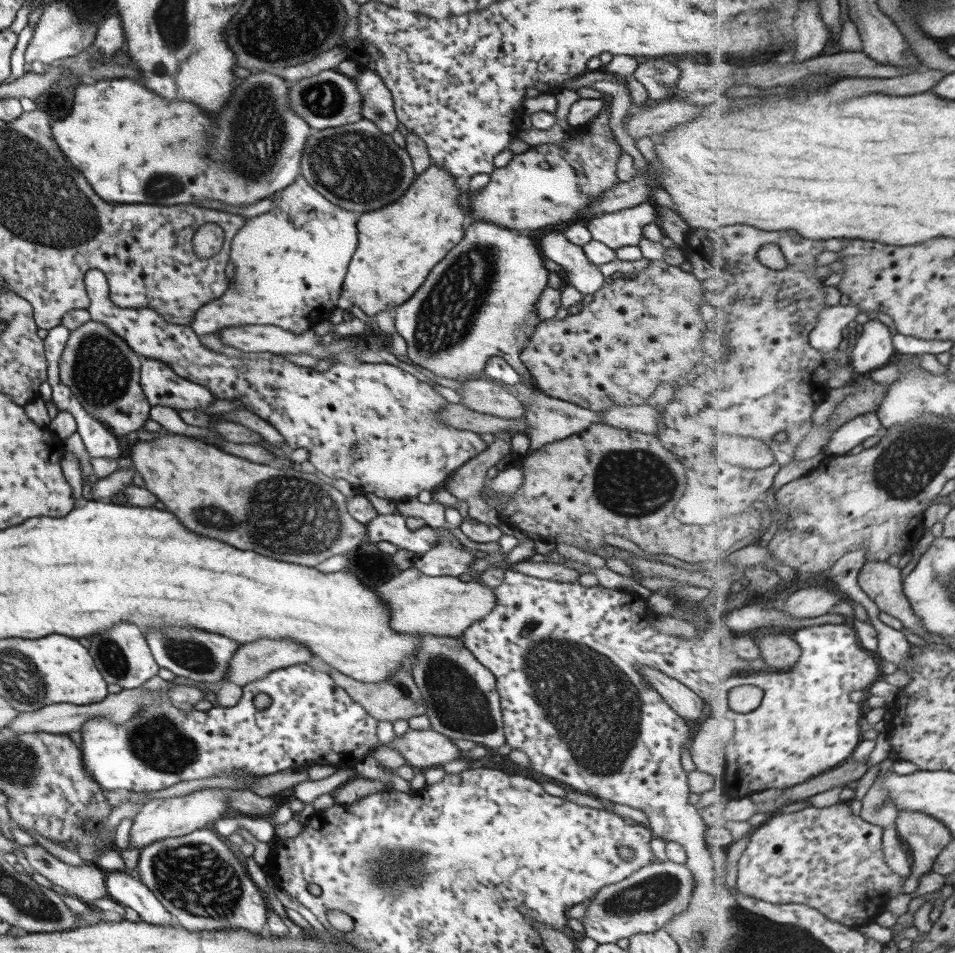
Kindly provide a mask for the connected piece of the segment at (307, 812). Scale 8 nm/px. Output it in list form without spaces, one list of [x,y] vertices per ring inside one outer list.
[[[352,767],[352,769],[349,769],[348,771],[345,771],[344,769],[336,770],[336,772],[328,778],[305,781],[293,787],[294,796],[296,796],[298,800],[305,802],[304,809],[297,812],[298,817],[296,819],[298,822],[302,825],[307,823],[310,815],[315,811],[312,803],[313,800],[316,800],[316,798],[326,793],[333,794],[337,788],[354,778],[363,777],[355,770],[355,767]]]

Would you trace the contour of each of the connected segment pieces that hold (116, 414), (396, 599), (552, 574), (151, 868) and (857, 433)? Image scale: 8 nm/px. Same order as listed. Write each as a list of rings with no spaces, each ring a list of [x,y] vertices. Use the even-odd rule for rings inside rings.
[[[90,319],[71,331],[61,354],[58,374],[93,419],[106,425],[116,436],[144,426],[151,404],[141,387],[141,357],[128,343],[101,322]]]
[[[410,567],[381,586],[373,586],[376,596],[382,597],[390,608],[390,626],[398,634],[412,636],[460,638],[470,625],[490,615],[496,607],[496,594],[478,580],[460,577],[430,577]]]
[[[525,559],[512,564],[510,568],[520,572],[520,574],[526,574],[526,576],[542,580],[554,580],[554,582],[560,583],[576,583],[581,576],[575,569],[546,561],[533,562]]]
[[[195,830],[181,837],[151,842],[142,848],[136,867],[142,882],[188,930],[246,928],[260,935],[262,928],[266,928],[267,898],[250,880],[236,854],[214,832]]]
[[[877,412],[860,415],[834,433],[826,450],[827,454],[832,457],[848,455],[852,448],[864,444],[873,436],[878,436],[882,427],[883,422]]]

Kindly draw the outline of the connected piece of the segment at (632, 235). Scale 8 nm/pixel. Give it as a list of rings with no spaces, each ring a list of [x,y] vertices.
[[[653,202],[642,203],[612,213],[603,213],[589,217],[585,221],[591,238],[613,249],[639,246],[643,236],[642,229],[653,222],[656,222]]]

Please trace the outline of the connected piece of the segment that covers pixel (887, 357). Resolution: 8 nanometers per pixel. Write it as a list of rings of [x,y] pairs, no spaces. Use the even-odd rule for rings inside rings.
[[[878,318],[864,324],[861,337],[853,350],[852,366],[860,375],[868,375],[889,366],[898,353],[892,330]]]

